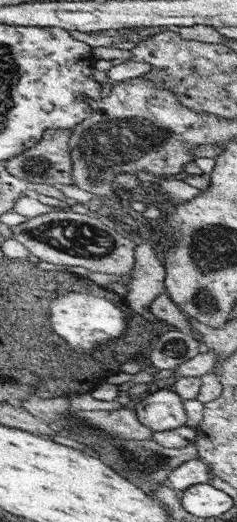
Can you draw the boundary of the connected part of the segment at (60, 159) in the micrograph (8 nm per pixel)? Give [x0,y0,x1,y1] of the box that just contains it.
[19,128,72,185]

